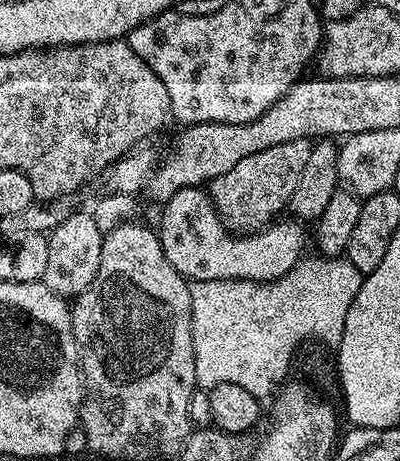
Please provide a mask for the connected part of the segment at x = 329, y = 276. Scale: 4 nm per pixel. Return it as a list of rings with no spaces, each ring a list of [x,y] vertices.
[[[347,256],[315,257],[305,257],[296,263],[293,270],[281,278],[275,278],[273,282],[206,280],[191,283],[192,347],[199,389],[210,391],[218,384],[238,384],[238,388],[246,388],[246,392],[264,400],[268,393],[271,395],[289,377],[288,365],[293,365],[300,342],[316,338],[328,347],[339,347],[342,332],[346,328],[346,312],[350,312],[350,304],[354,304],[354,296],[358,296],[365,275],[360,274],[354,264],[350,264]]]

